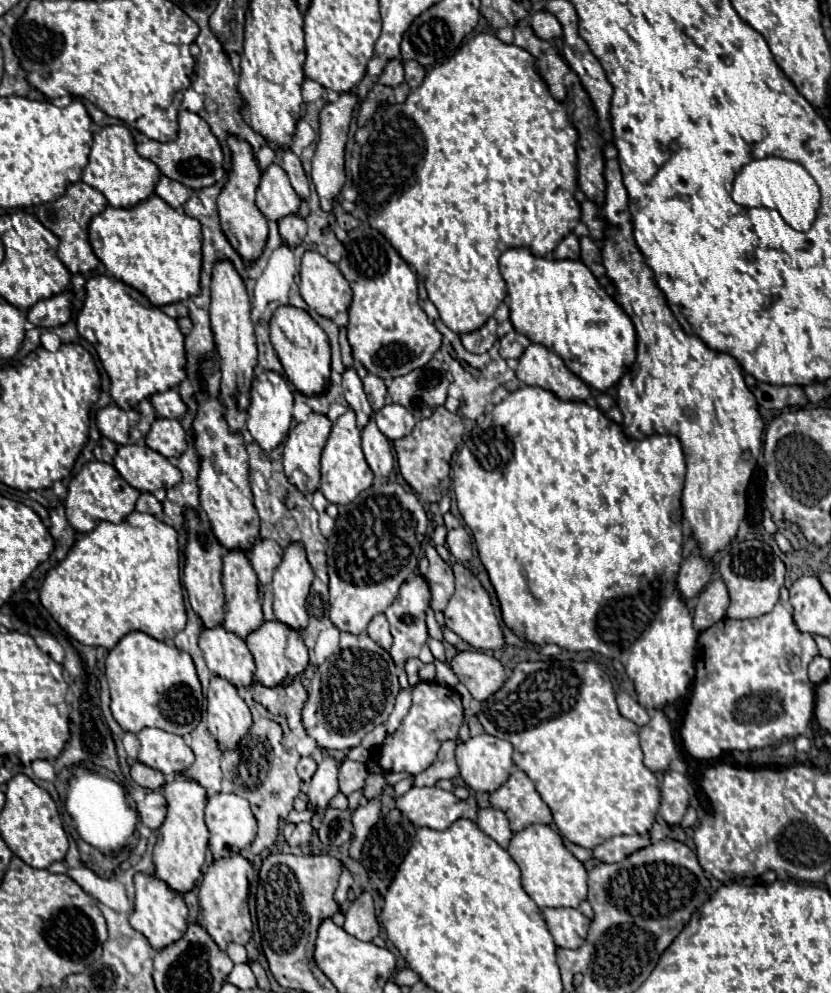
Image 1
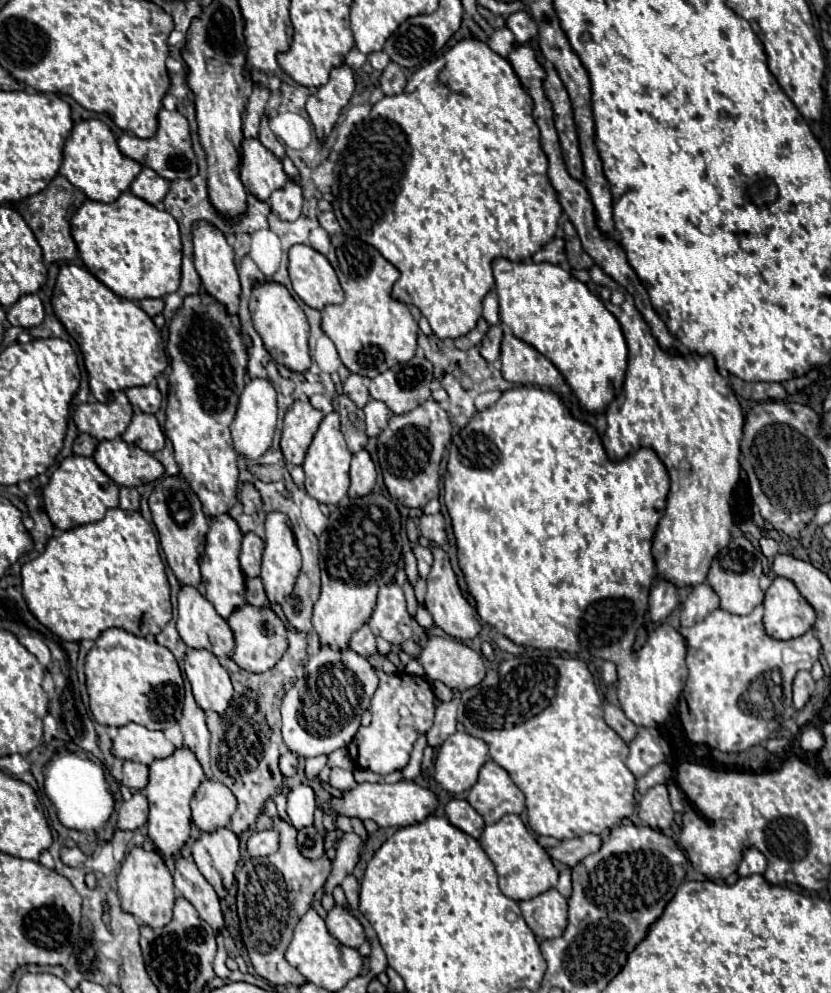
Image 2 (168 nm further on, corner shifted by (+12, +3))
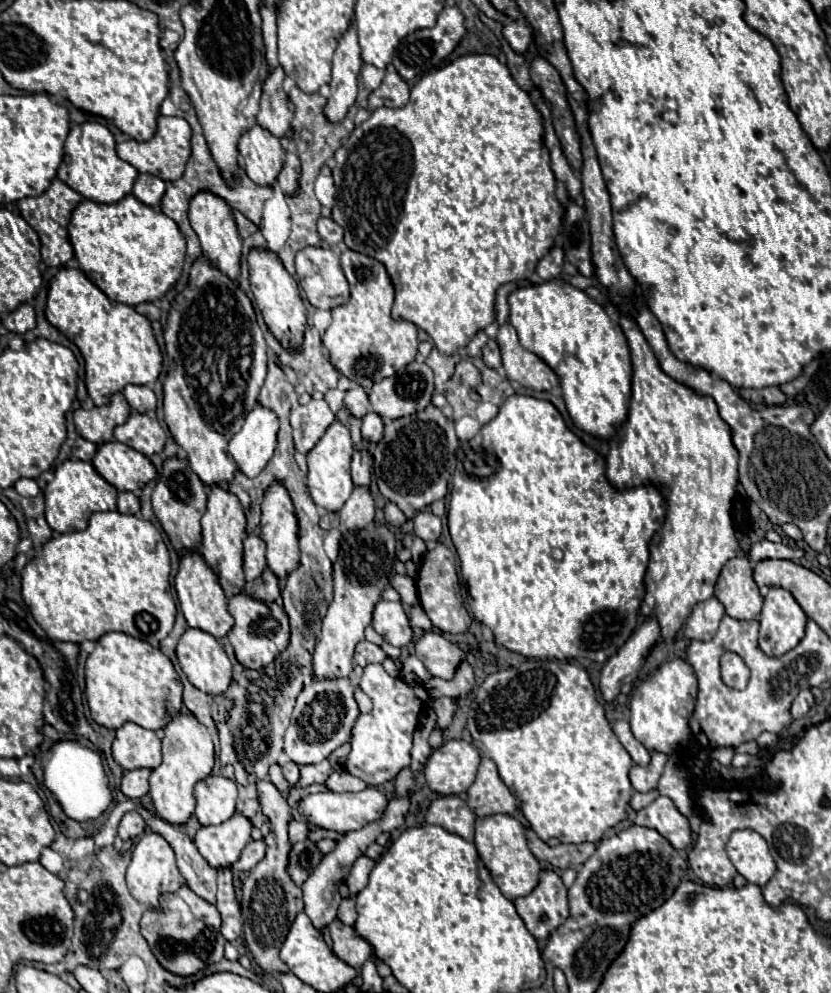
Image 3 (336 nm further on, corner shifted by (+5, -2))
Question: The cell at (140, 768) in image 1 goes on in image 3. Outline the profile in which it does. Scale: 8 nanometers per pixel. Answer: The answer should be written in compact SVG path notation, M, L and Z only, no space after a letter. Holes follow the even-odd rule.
M149 769L127 771L121 779L121 791L129 799L141 799L149 793Z

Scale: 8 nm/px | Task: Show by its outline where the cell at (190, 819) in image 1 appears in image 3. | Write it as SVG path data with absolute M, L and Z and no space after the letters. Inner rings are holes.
M181 711L179 715L175 715L175 719L171 719L171 723L167 723L167 727L161 729L161 733L163 763L151 771L149 793L153 797L155 813L161 819L177 825L185 823L195 811L193 787L197 781L205 779L213 769L213 741L207 727L203 727L203 723L199 723L189 711Z

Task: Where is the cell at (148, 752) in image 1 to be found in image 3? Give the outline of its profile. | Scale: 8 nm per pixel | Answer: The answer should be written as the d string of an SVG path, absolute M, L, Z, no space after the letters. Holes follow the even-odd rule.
M125 723L117 729L115 741L113 741L113 759L127 771L143 769L143 767L155 769L161 765L161 739L155 731L147 731L137 723Z

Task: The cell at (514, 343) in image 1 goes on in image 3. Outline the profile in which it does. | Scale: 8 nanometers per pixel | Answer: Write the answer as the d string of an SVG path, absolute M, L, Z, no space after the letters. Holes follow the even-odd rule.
M489 339L483 347L483 361L487 363L487 367L499 369L501 367L501 353L499 353L499 345L495 343L495 339Z

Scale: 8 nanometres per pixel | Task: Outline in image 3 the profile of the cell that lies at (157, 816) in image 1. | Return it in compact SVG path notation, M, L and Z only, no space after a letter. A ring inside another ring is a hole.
M129 811L123 815L119 827L117 827L117 835L127 841L127 839L133 839L133 837L139 837L145 833L145 821L143 817L137 813L137 811Z

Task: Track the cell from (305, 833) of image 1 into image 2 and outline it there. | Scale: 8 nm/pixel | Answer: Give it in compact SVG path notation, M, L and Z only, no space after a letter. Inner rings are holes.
M262 830L262 832L254 832L248 838L248 852L250 856L270 856L278 850L280 846L280 836L276 834L276 830Z

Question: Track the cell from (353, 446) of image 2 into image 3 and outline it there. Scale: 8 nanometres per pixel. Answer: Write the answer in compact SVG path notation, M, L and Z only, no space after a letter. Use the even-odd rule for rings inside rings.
M365 449L353 453L353 461L351 461L351 479L355 483L355 487L369 487L371 483L371 457Z

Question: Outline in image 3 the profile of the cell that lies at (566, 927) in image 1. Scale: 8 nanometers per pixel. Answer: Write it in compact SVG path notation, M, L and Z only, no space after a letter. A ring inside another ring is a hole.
M543 869L537 887L529 895L517 897L513 903L535 939L547 939L551 931L569 917L567 889L555 871Z

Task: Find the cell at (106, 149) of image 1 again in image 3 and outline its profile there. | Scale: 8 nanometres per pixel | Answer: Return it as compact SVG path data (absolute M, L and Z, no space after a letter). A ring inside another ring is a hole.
M95 121L73 125L65 141L65 155L57 169L57 179L67 183L73 191L95 203L117 203L131 193L139 171L115 153L115 139L111 131Z

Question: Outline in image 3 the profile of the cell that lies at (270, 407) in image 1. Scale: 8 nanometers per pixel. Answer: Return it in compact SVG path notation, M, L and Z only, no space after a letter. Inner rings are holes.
M261 405L247 415L243 429L229 441L229 453L241 473L255 477L265 469L277 445L277 429L277 415Z

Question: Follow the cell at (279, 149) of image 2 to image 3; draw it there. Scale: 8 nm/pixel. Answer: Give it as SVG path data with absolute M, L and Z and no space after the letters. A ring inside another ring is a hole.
M281 65L269 69L269 75L263 81L261 111L257 115L257 123L277 137L283 137L293 121L293 103L283 89L283 79L285 71Z

